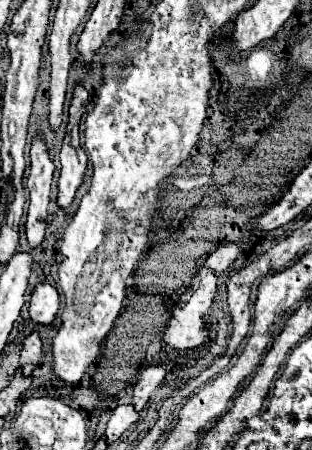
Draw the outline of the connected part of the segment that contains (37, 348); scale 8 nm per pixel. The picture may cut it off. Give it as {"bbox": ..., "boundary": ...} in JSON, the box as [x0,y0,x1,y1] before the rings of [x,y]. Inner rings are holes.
{"bbox":[20,331,42,377],"boundary":[[[34,331],[24,339],[24,347],[22,347],[22,353],[20,353],[20,367],[24,369],[26,377],[32,373],[30,367],[38,365],[40,355],[42,355],[42,341],[40,341],[40,335]]]}

